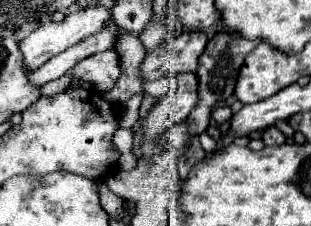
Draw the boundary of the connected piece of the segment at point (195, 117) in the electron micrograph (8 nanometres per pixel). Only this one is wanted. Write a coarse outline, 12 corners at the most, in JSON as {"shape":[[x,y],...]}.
{"shape":[[224,36],[200,56],[200,102],[190,132],[208,128],[216,100],[234,94],[246,56],[262,40]]}

